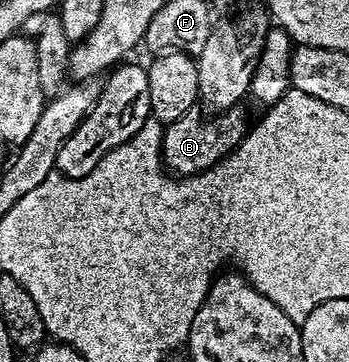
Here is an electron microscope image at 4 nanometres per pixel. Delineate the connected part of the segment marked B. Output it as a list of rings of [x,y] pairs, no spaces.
[[[235,107],[210,115],[207,121],[201,121],[195,115],[187,115],[169,122],[162,135],[162,163],[171,174],[193,177],[195,173],[203,173],[213,165],[223,161],[229,153],[246,138],[248,124],[241,108]]]

